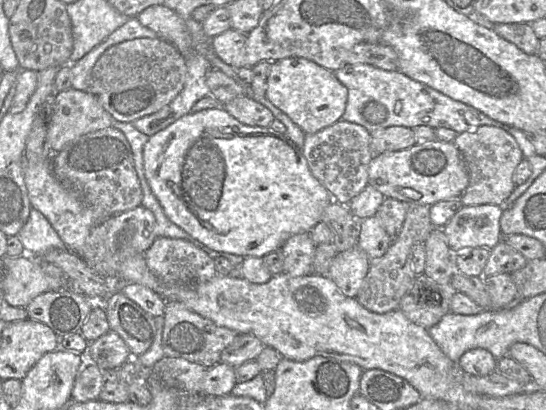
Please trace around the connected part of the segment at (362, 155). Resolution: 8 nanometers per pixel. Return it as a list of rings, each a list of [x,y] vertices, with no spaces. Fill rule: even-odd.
[[[342,119],[316,133],[305,134],[302,152],[310,172],[341,205],[348,205],[368,185],[370,134],[363,126]]]

